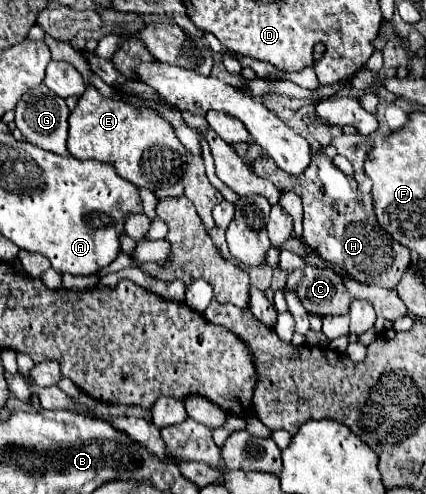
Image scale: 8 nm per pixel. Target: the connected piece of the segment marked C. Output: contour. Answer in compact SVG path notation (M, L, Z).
M308 265L288 275L286 287L296 293L304 309L312 315L346 315L350 311L350 295L342 285L342 277L332 269Z

